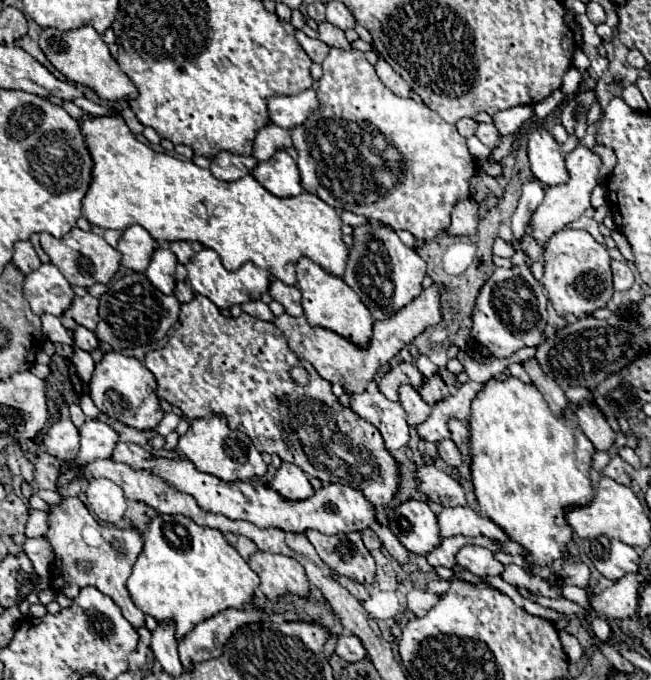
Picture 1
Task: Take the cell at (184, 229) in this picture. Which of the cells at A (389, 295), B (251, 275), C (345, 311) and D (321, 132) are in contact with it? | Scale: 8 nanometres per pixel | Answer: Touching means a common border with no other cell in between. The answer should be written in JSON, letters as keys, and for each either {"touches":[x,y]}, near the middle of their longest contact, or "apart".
{"A":{"touches":[346,261]},"B":{"touches":[238,267]},"C":{"touches":[315,263]},"D":{"touches":[322,200]}}

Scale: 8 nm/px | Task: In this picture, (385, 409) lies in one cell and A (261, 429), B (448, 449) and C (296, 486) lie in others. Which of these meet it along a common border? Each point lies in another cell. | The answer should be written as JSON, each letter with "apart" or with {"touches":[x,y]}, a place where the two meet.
{"A":{"touches":[371,425]},"B":"apart","C":"apart"}

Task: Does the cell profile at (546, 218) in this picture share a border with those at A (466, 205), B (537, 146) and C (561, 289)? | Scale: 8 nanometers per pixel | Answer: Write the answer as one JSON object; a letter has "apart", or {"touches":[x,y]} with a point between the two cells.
{"A":"apart","B":{"touches":[567,173]},"C":{"touches":[555,233]}}

